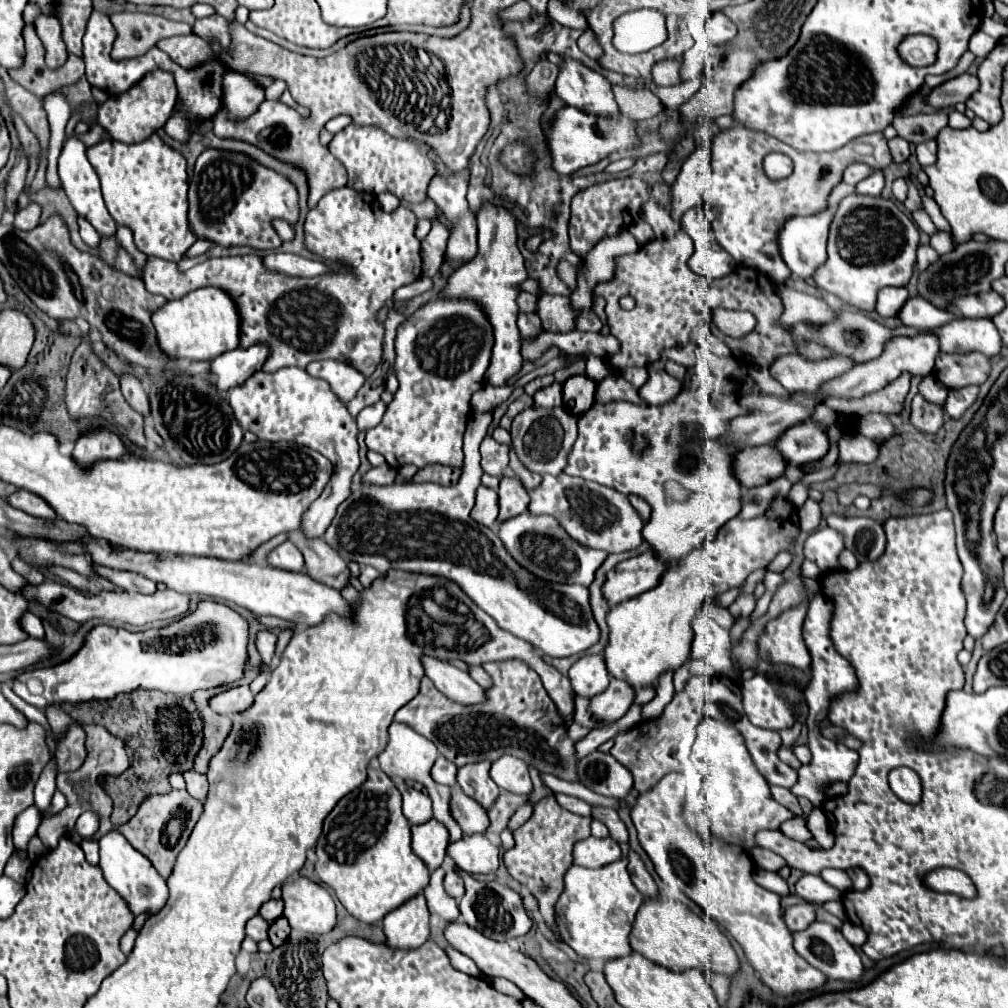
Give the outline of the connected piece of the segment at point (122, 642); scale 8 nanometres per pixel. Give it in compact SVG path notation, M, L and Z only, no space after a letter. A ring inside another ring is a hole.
M202 600L194 612L184 614L180 620L174 620L164 628L128 632L106 624L94 626L70 660L18 674L12 682L12 690L38 710L62 702L110 700L122 692L138 688L192 694L196 690L226 686L240 680L246 662L248 620L222 602ZM30 680L42 684L42 694L32 694L28 690Z

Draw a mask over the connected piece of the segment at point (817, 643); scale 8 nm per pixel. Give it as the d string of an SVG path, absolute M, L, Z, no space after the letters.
M812 598L810 600L810 608L804 620L804 642L808 646L808 652L812 656L812 680L804 690L804 698L808 704L808 718L806 724L808 726L818 726L818 722L826 716L830 700L840 694L840 692L852 692L858 688L858 680L854 674L854 668L850 666L850 662L846 658L842 658L838 654L838 650L834 648L832 640L830 640L830 618L834 616L834 604L826 598Z

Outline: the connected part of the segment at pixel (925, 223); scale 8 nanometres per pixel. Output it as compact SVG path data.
M924 209L914 212L912 218L915 223L918 223L919 229L927 233L929 236L933 235L937 231L932 220L930 220L930 217Z

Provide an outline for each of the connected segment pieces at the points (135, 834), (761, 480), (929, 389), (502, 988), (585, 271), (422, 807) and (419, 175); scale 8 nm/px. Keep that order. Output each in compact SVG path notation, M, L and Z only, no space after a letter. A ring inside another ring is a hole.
M172 790L170 794L164 794L164 796L158 796L158 794L156 794L156 796L148 796L148 798L142 802L138 814L136 814L128 824L124 824L124 826L118 826L118 828L116 828L108 818L102 818L100 830L92 836L92 840L100 840L100 838L102 838L104 834L108 834L110 830L118 830L140 854L144 854L144 856L152 862L152 866L158 870L158 874L166 880L166 878L172 874L176 856L178 856L178 852L184 848L184 844L186 844L186 840L188 840L194 824L198 822L200 814L202 814L202 804L200 804L200 802L196 802L188 792ZM176 816L182 818L182 824L180 824L182 830L180 830L178 838L170 840L172 834L170 834L168 824L170 824L170 820L176 818Z
M774 444L752 448L748 446L736 456L736 476L746 488L770 484L784 474L786 466L786 458L778 452Z
M926 376L922 382L920 382L920 394L928 400L928 402L934 402L938 406L942 406L942 402L946 400L946 386L938 386L938 382L934 382L934 376Z
M490 978L490 984L498 990L498 992L504 992L504 994L508 994L508 996L514 996L516 1000L524 1000L526 996L510 982L510 980L502 980L502 978Z
M624 228L620 234L616 236L606 236L602 240L596 242L596 246L590 250L590 254L584 258L582 266L580 266L577 278L577 286L572 290L570 294L570 300L572 304L582 310L582 314L578 316L576 320L576 326L578 330L584 330L584 332L600 332L602 330L602 322L600 318L594 314L592 310L592 290L594 287L601 282L608 282L614 278L616 272L616 260L618 256L624 256L624 254L630 254L630 252L636 252L640 248L640 244L636 242L636 238L628 232L628 228Z
M398 784L398 790L402 792L402 798L404 798L404 804L402 804L402 810L404 810L404 816L410 820L410 824L426 824L432 820L432 800L424 794L424 792L418 792L414 790L412 786L406 786L406 784Z
M350 124L334 136L328 148L344 164L350 188L364 190L370 194L390 192L410 204L420 204L428 198L430 180L436 176L436 164L414 142L392 138L378 126Z

